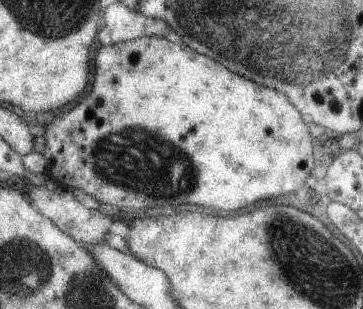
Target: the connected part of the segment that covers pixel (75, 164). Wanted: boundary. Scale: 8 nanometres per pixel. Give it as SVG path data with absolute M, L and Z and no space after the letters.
M143 37L121 43L111 43L111 47L102 44L92 56L94 79L92 89L77 105L63 110L45 128L45 151L48 158L46 175L57 185L68 190L82 189L102 203L113 205L120 209L139 211L153 207L179 207L185 203L198 205L202 209L212 208L219 214L226 211L237 211L241 207L249 207L257 201L275 199L279 195L297 191L311 167L313 167L313 147L307 120L289 103L289 99L273 88L263 87L254 81L240 76L238 73L223 67L215 60L196 52L190 45L174 43L164 37Z

